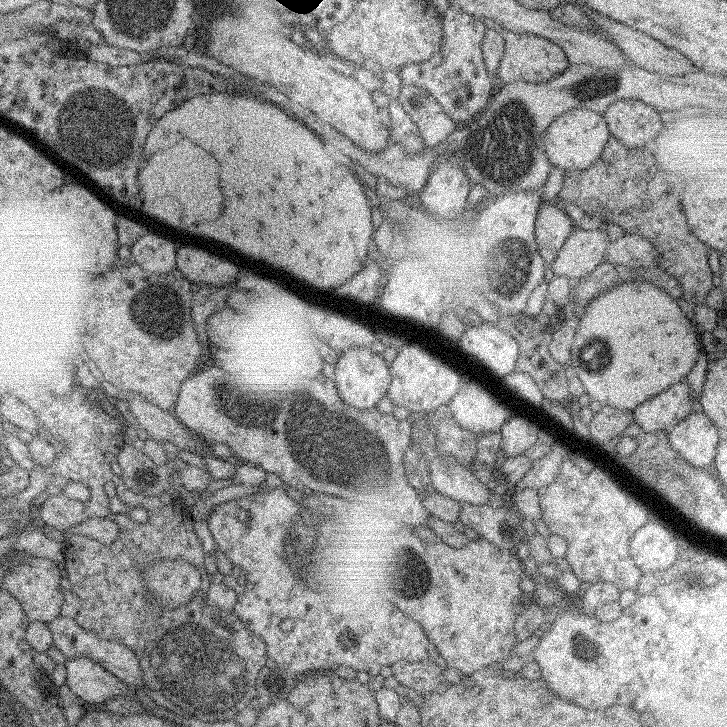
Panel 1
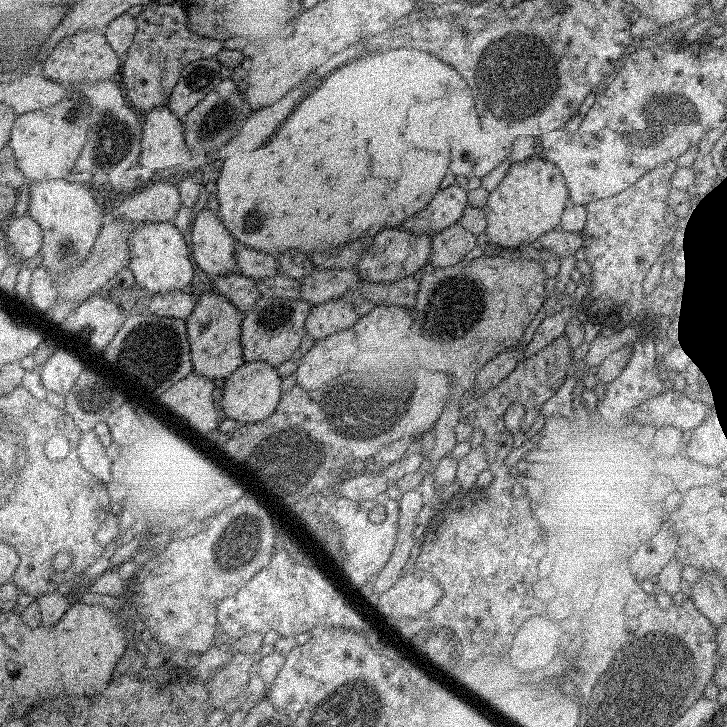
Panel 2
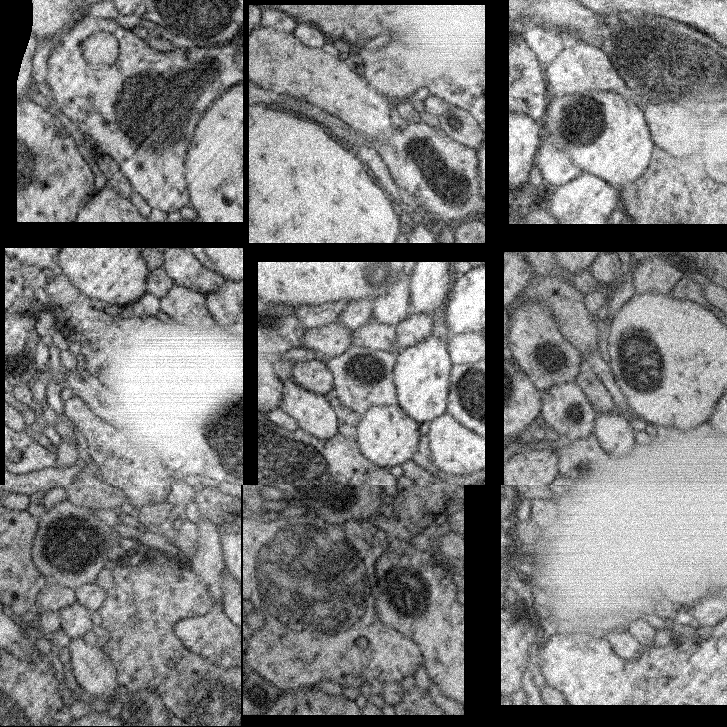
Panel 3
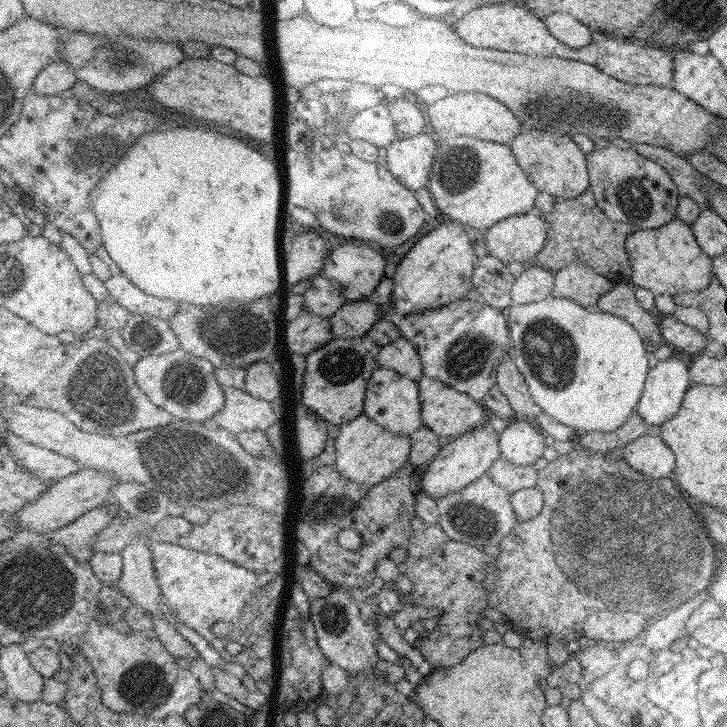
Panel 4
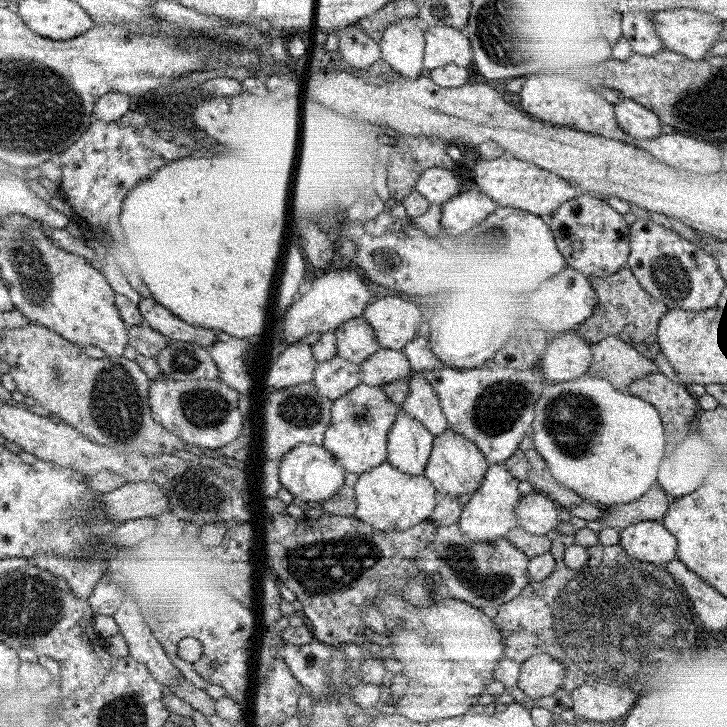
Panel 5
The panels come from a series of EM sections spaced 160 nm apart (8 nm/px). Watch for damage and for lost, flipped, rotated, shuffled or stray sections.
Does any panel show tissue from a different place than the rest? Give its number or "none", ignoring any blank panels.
none

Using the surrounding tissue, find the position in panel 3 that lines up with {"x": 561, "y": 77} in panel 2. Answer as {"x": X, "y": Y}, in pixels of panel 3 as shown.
{"x": 107, "y": 121}

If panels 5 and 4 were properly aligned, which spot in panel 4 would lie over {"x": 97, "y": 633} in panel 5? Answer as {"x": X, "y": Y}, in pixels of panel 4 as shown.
{"x": 103, "y": 611}

